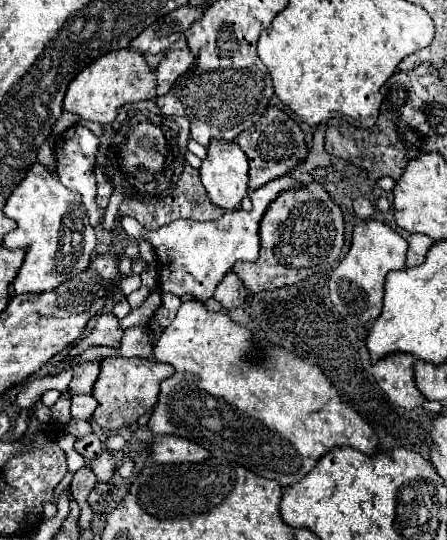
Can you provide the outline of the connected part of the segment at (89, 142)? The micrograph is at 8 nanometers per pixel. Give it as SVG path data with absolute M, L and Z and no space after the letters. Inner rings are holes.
M71 126L67 128L57 140L55 140L55 158L57 158L57 176L63 182L63 186L67 186L69 190L75 190L81 194L81 202L87 210L89 222L91 226L99 226L103 222L105 216L105 208L101 208L95 200L97 196L97 186L95 186L95 174L93 174L93 166L95 166L95 156L97 156L97 148L99 148L99 138L83 126Z

